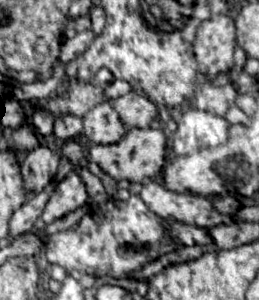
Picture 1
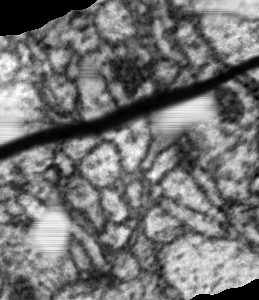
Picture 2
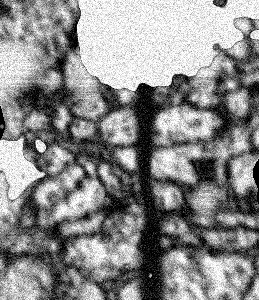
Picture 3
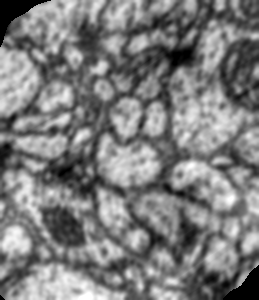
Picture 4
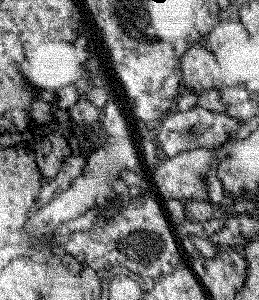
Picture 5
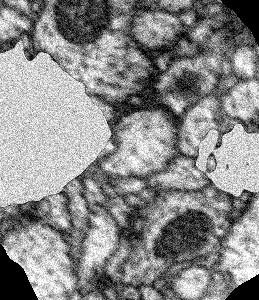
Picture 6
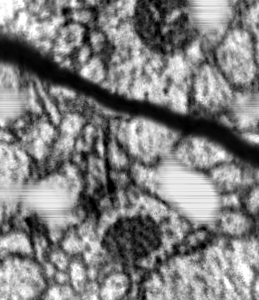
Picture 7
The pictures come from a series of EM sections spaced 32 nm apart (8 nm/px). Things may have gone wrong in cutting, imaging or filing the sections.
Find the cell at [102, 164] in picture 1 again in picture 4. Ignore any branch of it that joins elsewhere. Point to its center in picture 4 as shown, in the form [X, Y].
[132, 166]

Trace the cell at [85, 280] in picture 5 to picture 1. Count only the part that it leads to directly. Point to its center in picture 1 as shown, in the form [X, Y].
[72, 299]

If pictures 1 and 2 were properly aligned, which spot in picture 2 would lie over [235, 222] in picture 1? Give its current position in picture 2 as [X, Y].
[183, 55]

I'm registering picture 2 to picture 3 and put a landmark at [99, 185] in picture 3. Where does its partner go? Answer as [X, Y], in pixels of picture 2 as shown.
[168, 179]

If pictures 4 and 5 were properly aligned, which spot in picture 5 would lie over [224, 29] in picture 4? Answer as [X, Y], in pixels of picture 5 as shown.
[97, 3]

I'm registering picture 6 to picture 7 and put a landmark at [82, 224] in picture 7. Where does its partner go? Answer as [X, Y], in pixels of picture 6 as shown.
[132, 253]

